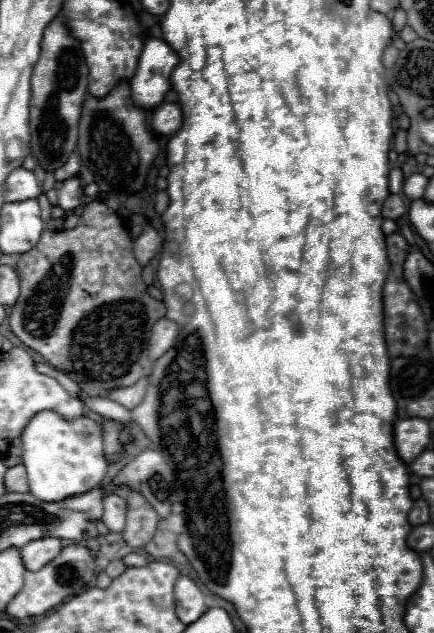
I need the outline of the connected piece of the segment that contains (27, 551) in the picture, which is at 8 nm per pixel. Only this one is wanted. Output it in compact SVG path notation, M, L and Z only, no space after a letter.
M33 540L21 548L21 560L27 570L39 570L61 552L61 540Z

